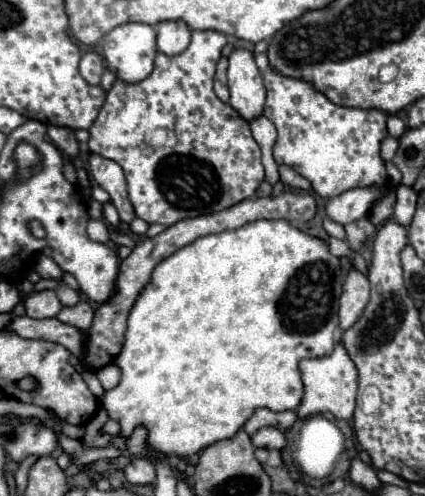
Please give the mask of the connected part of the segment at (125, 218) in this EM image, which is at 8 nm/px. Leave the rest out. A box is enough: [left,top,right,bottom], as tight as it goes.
[89,153,135,223]

